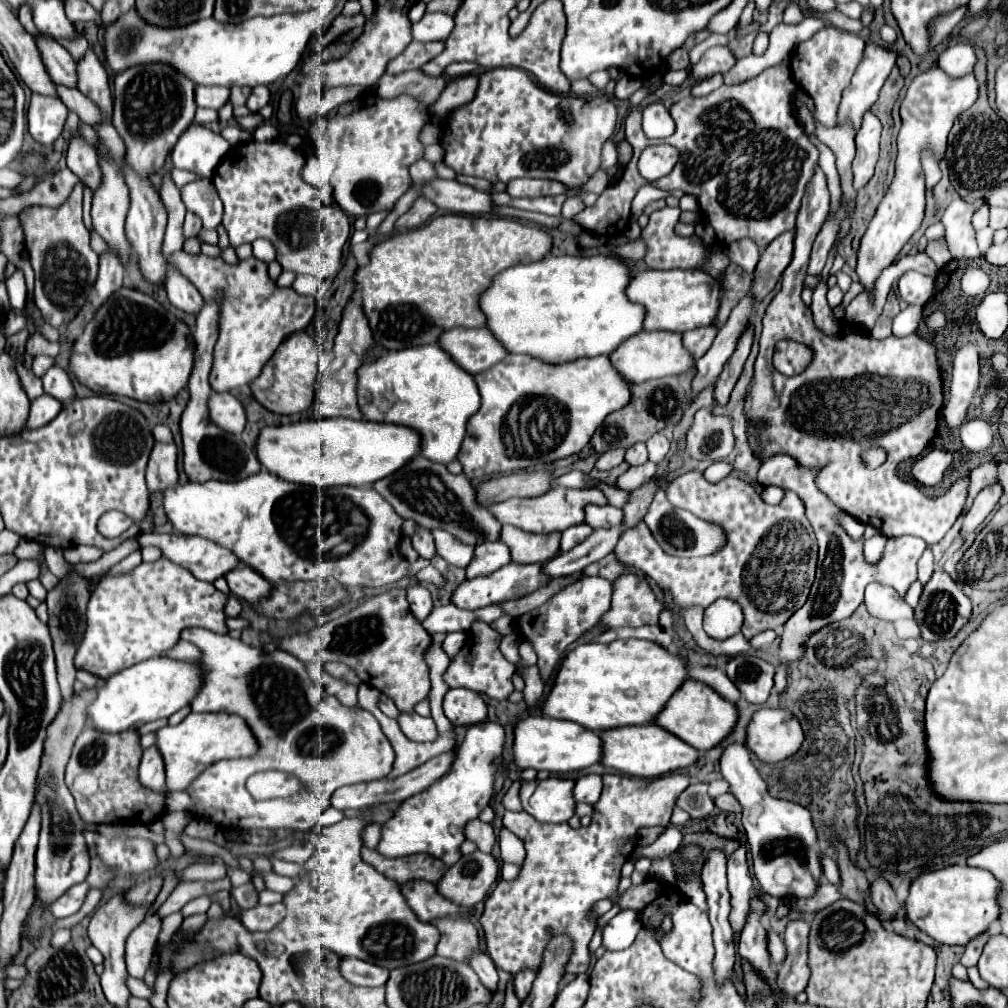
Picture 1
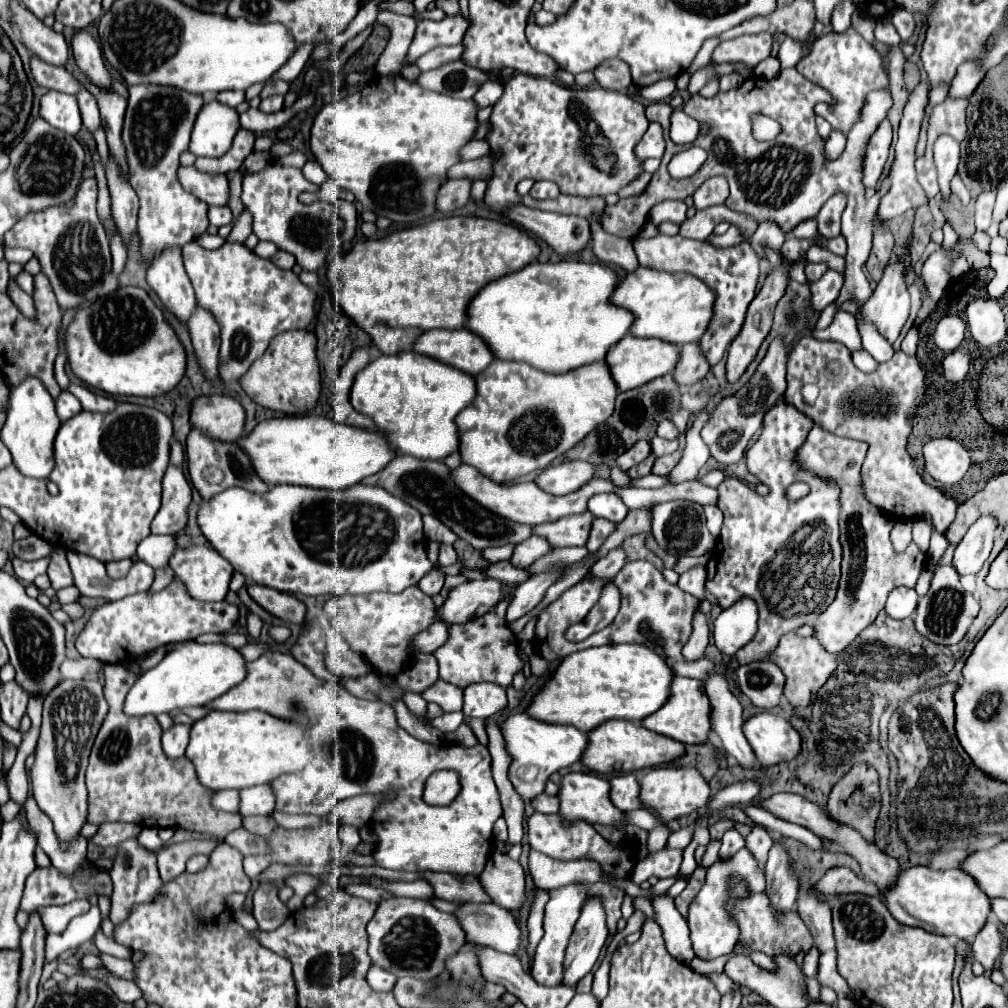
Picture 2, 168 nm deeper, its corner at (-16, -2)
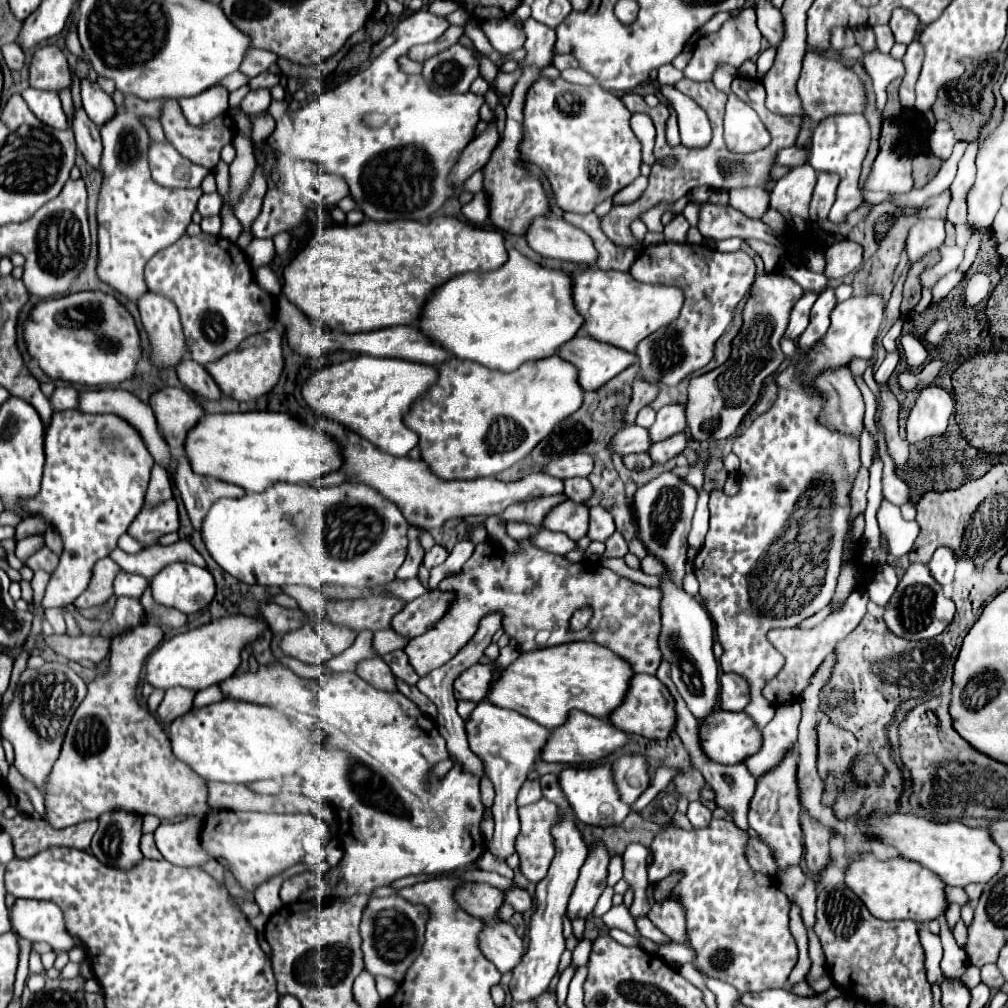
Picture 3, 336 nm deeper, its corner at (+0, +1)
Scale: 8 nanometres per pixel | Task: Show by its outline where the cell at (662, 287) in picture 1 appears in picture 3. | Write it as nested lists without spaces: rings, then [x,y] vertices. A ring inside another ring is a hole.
[[[596,267],[572,275],[572,299],[576,311],[584,319],[580,333],[628,353],[634,353],[636,345],[648,337],[648,333],[674,321],[684,303],[684,295],[676,287],[638,283],[630,273],[602,271]]]

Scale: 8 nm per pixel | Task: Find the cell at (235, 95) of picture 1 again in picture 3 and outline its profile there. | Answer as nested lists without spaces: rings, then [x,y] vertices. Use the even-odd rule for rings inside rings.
[[[260,73],[260,75],[256,75],[254,79],[250,79],[250,89],[260,89],[260,87],[274,87],[278,83],[278,75],[272,75],[272,73]]]

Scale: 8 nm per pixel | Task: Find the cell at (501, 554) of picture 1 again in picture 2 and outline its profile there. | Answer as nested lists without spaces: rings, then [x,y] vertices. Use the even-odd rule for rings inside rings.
[[[530,536],[528,540],[524,540],[524,544],[518,544],[514,548],[514,554],[512,554],[510,562],[516,568],[528,568],[532,562],[536,562],[546,552],[550,552],[548,542],[546,540],[540,540],[540,536]]]

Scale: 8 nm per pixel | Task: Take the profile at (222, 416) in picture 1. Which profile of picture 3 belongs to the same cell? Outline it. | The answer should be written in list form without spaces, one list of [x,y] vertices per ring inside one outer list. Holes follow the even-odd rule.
[[[164,387],[152,393],[150,407],[164,441],[176,455],[180,455],[186,433],[200,421],[204,411],[184,389],[178,387]]]

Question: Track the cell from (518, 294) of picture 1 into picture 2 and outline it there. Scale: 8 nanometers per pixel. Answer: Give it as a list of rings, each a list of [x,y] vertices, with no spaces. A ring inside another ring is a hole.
[[[562,260],[554,264],[532,262],[526,268],[512,272],[504,278],[490,282],[482,288],[468,306],[468,322],[474,334],[482,336],[492,348],[496,358],[526,362],[542,372],[568,372],[584,364],[600,362],[606,358],[608,350],[618,344],[634,324],[634,314],[630,310],[612,304],[612,292],[620,284],[620,276],[614,268],[606,264],[586,264],[578,260]]]

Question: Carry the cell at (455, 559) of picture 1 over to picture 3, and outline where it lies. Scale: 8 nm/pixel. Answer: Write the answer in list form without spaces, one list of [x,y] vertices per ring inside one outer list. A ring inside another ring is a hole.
[[[510,521],[510,525],[508,525],[508,535],[510,535],[512,539],[520,541],[520,539],[524,539],[524,537],[532,537],[532,535],[536,535],[536,533],[542,531],[542,529],[544,529],[542,525],[540,525],[540,527],[534,527],[534,525],[528,525],[528,523]]]

